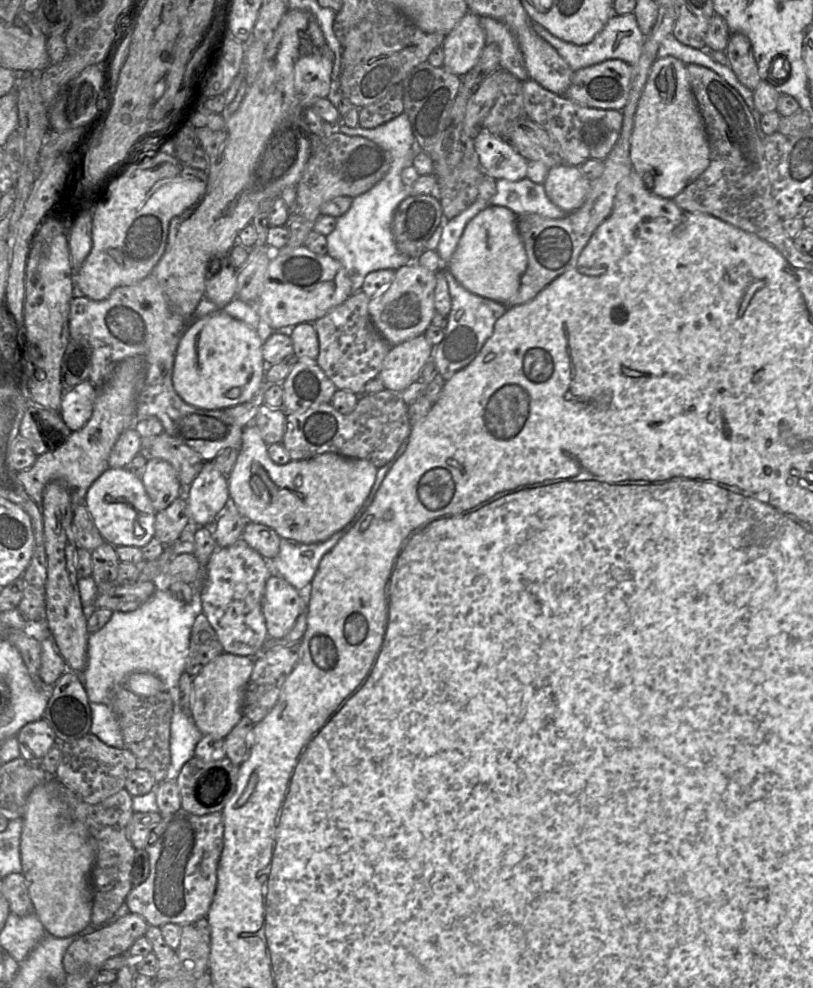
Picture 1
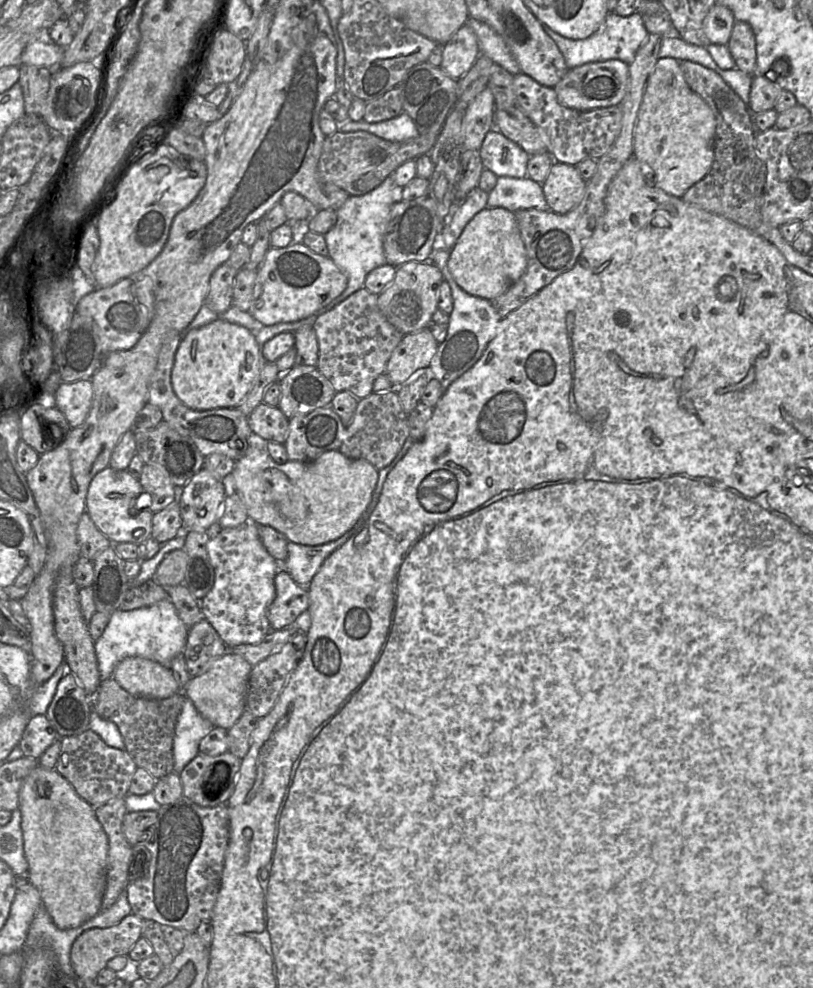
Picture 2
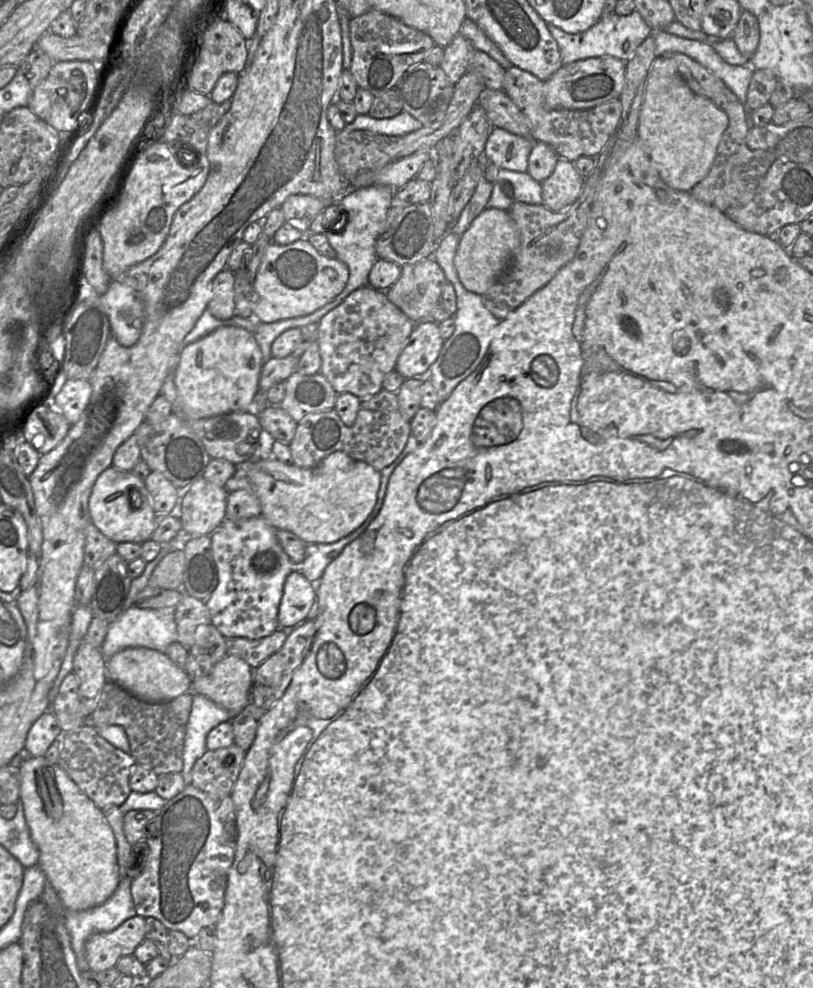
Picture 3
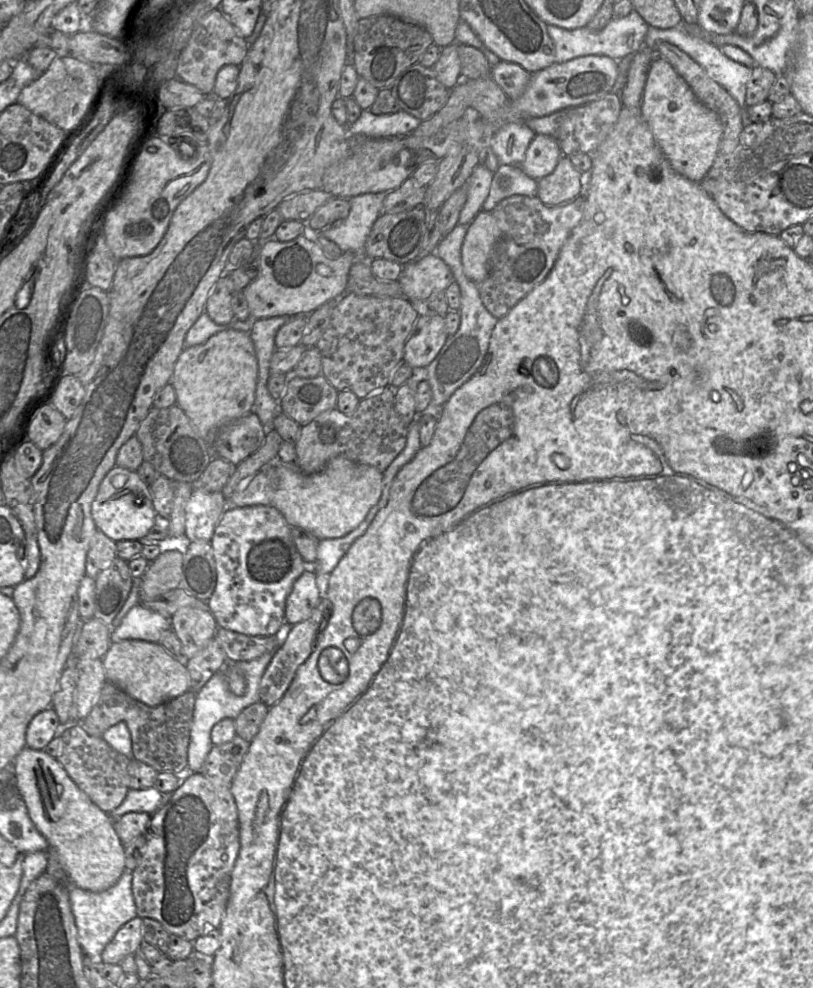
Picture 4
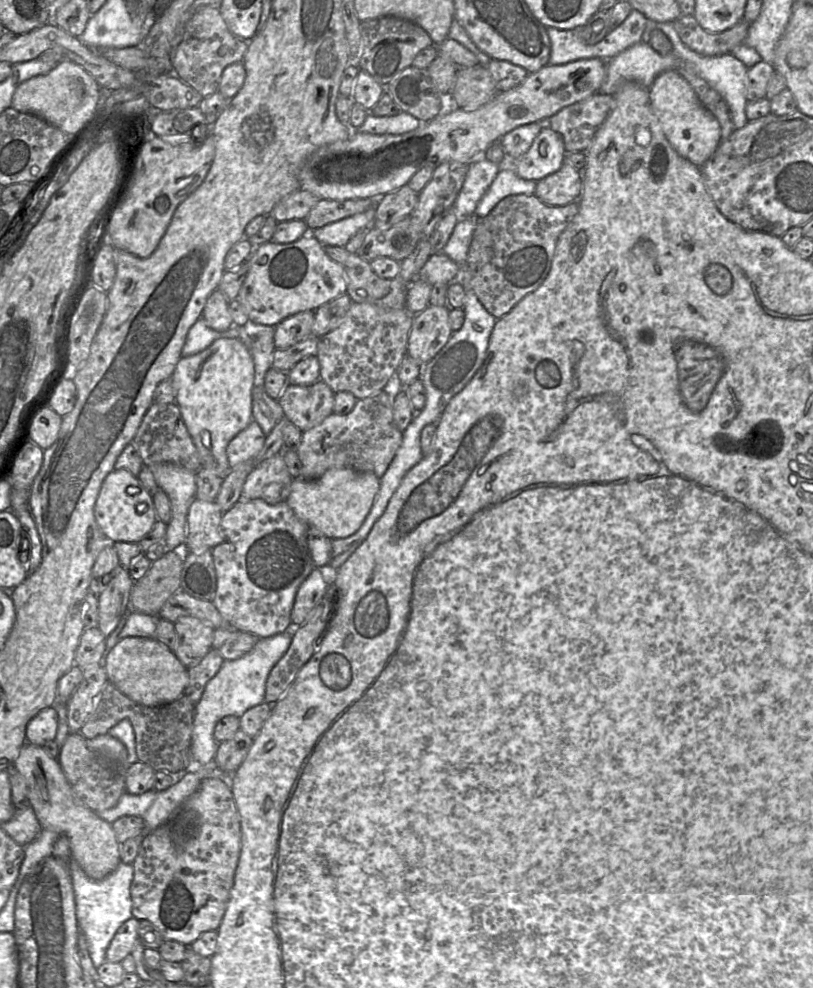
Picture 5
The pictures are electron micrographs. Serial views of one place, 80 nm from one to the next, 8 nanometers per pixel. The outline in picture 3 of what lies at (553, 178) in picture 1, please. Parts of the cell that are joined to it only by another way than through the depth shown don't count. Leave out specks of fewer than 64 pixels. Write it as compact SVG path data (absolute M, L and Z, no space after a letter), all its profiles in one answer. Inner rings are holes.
M559 158L553 173L541 183L542 204L552 211L566 209L580 196L584 180L574 162Z

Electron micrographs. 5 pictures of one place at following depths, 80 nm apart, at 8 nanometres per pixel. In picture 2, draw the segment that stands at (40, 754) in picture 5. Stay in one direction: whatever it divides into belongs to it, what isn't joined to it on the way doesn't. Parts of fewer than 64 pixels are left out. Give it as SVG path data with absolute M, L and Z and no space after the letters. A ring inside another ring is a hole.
M38 765L24 780L20 790L19 808L21 810L21 829L23 835L24 855L28 863L27 880L38 890L41 905L50 915L55 926L60 930L68 930L81 926L101 911L101 903L106 888L108 837L95 815L95 808L83 800L72 785L55 769L45 769Z

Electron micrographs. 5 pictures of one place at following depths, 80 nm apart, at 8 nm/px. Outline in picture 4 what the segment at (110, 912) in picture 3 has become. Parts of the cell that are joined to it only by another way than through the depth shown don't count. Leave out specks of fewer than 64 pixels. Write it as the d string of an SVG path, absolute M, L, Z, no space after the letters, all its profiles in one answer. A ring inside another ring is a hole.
M49 846L47 850L46 871L68 891L70 906L77 928L78 943L83 954L89 957L94 964L101 963L101 953L115 933L126 922L137 917L131 889L132 871L125 869L119 880L112 887L103 892L94 893L86 891L72 883L55 852L50 849Z

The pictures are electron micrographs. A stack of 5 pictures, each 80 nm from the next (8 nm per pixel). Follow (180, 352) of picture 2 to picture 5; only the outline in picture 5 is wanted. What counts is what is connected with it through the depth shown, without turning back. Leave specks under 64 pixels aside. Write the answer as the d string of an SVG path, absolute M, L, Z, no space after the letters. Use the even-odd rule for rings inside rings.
M219 338L203 351L182 357L171 380L184 423L193 439L201 459L202 468L215 471L223 479L231 469L227 458L229 442L253 421L252 389L255 367L248 347L239 338Z

